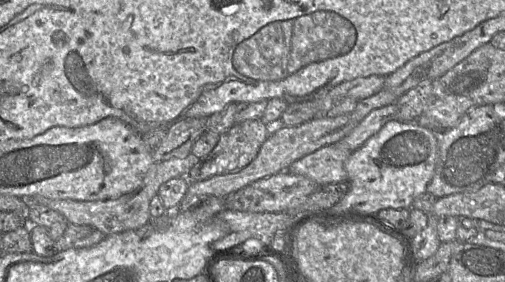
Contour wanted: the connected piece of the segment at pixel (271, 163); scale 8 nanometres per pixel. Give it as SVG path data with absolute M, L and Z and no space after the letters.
M382 89L369 98L358 101L356 108L348 114L330 117L314 117L298 126L276 125L266 141L260 147L257 156L239 171L213 176L207 180L190 183L187 195L211 195L226 198L252 182L286 171L296 160L330 144L334 144L347 136L371 111L393 104L397 101L393 92Z

